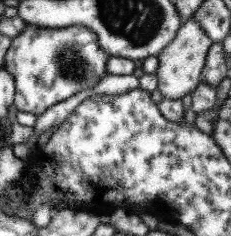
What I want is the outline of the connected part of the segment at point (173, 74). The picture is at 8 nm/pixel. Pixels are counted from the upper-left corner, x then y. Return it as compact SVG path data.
M193 16L181 24L176 38L157 55L156 90L162 94L164 99L178 100L178 98L182 98L196 89L201 80L202 67L211 43L210 38L206 36L206 32L193 20Z

